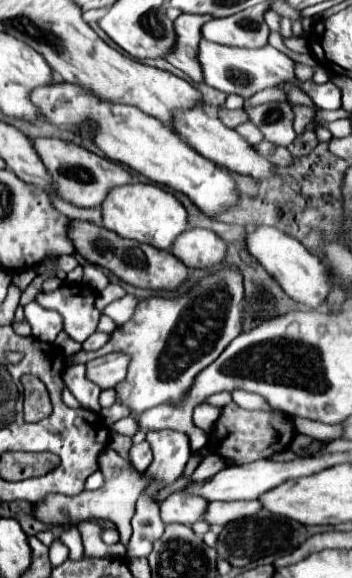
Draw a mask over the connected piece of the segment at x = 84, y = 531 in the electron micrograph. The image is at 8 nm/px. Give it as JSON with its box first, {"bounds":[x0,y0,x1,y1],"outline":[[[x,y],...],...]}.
{"bounds":[77,521,125,557],"outline":[[[91,521],[79,523],[77,525],[81,539],[83,539],[83,547],[85,547],[85,555],[87,557],[125,557],[125,547],[121,543],[117,545],[105,545],[101,541],[101,527]]]}

